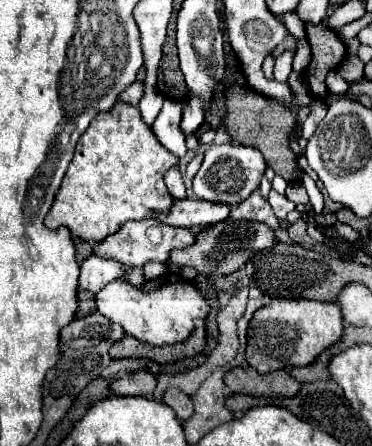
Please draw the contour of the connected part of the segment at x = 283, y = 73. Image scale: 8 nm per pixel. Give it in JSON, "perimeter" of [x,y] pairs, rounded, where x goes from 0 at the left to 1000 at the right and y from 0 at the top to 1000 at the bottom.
{"perimeter":[[[774,114],[774,119],[758,119],[753,128],[742,128],[742,146],[737,146],[737,177],[763,186],[774,177],[774,168],[785,164],[785,128],[790,128],[790,114]]]}

